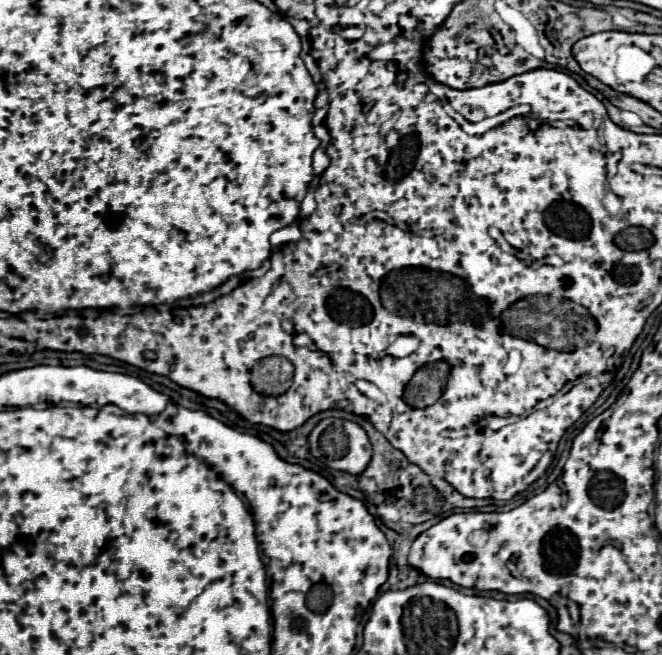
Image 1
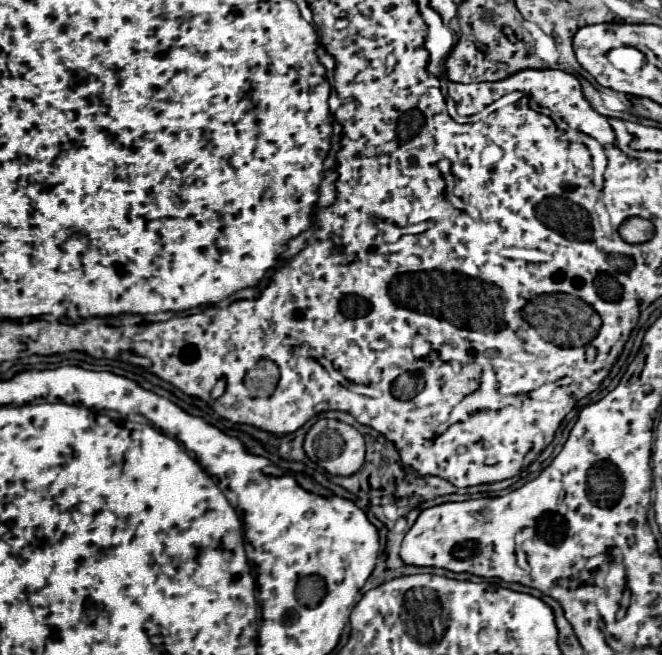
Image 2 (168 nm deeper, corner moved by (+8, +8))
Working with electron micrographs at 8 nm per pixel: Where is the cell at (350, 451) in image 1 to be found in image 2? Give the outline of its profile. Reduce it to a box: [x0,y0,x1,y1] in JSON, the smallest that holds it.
[304,419,364,477]

